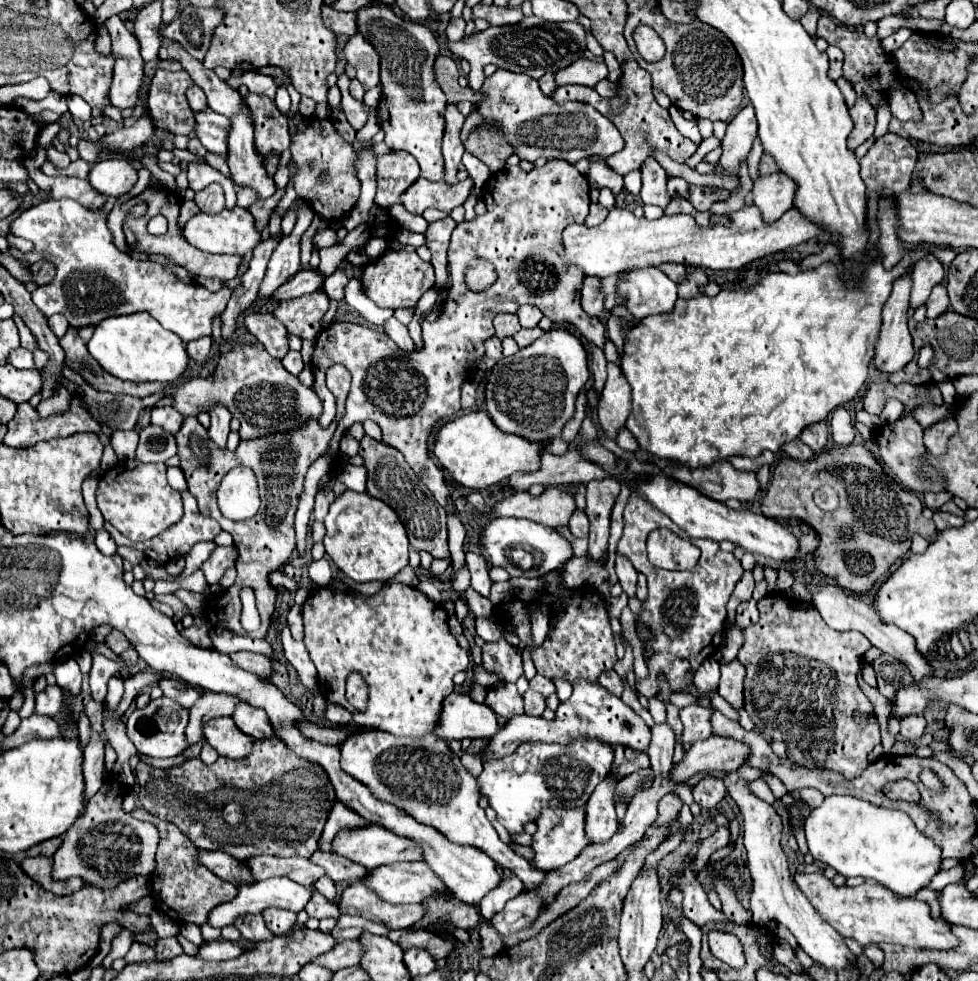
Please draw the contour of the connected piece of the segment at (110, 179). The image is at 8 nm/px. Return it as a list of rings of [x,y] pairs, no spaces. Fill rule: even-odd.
[[[111,158],[97,162],[89,172],[89,184],[103,196],[123,196],[137,182],[137,170],[127,160]]]

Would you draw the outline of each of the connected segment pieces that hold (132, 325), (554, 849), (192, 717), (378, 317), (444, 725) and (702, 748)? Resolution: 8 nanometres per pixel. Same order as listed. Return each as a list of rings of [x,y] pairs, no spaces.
[[[135,312],[129,316],[113,316],[109,320],[103,320],[103,324],[95,328],[93,338],[87,342],[87,348],[105,372],[131,382],[171,382],[177,380],[189,364],[185,342],[179,340],[177,334],[165,330],[147,312]]]
[[[545,808],[537,818],[537,832],[533,834],[535,866],[547,872],[571,862],[589,844],[583,832],[583,822],[585,822],[583,808]]]
[[[203,692],[203,696],[197,700],[193,708],[189,708],[189,724],[185,730],[185,738],[189,744],[197,744],[203,738],[201,728],[203,724],[221,718],[221,716],[231,716],[233,706],[239,702],[239,698],[229,696],[229,694],[215,694],[215,692]]]
[[[349,280],[345,286],[345,300],[343,304],[343,320],[353,322],[353,324],[363,324],[363,326],[383,326],[385,320],[393,316],[395,310],[391,308],[379,308],[375,306],[361,288],[359,280]]]
[[[449,694],[443,702],[443,714],[441,722],[435,734],[447,738],[491,738],[495,736],[503,726],[497,720],[495,710],[491,710],[487,704],[473,702],[467,694]]]
[[[711,736],[703,742],[695,742],[685,752],[681,762],[673,764],[673,772],[669,772],[669,780],[673,780],[673,784],[683,784],[691,776],[705,770],[735,772],[743,764],[747,754],[749,748],[743,742],[737,742],[733,738]]]

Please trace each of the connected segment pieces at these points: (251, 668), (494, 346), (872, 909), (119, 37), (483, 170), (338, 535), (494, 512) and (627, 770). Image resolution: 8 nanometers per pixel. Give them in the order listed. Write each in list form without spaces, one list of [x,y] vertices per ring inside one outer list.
[[[237,652],[231,656],[241,668],[245,668],[247,672],[253,672],[257,676],[275,676],[275,666],[271,662],[271,658],[263,656],[263,654],[253,654],[253,652]]]
[[[491,336],[491,338],[487,338],[487,340],[483,342],[483,346],[485,346],[485,354],[487,354],[489,358],[493,358],[493,360],[499,360],[499,358],[503,356],[501,340],[497,340],[497,336]]]
[[[797,872],[797,888],[807,896],[825,922],[829,922],[841,936],[853,938],[863,946],[875,942],[901,944],[919,950],[949,950],[957,946],[955,936],[949,932],[949,924],[945,920],[933,920],[927,902],[897,900],[893,892],[871,884],[835,886],[833,880],[821,874]]]
[[[109,16],[105,28],[111,36],[115,74],[111,84],[111,104],[117,108],[133,108],[137,102],[137,90],[143,82],[143,58],[139,54],[137,38],[125,28],[119,16]]]
[[[465,152],[462,156],[461,160],[463,166],[467,168],[467,172],[469,172],[469,176],[473,178],[473,182],[475,182],[475,188],[483,188],[485,184],[487,184],[487,180],[489,180],[489,176],[491,176],[491,172],[489,172],[489,168],[479,160],[479,158],[475,158],[471,152]]]
[[[345,490],[325,516],[325,552],[355,582],[389,580],[409,562],[409,540],[399,516],[369,494]]]
[[[547,488],[541,496],[531,496],[529,492],[511,494],[497,502],[489,510],[489,518],[513,516],[513,518],[527,518],[551,528],[563,526],[569,522],[569,516],[575,512],[573,494],[565,488]]]
[[[623,746],[615,748],[615,758],[613,758],[613,766],[611,766],[615,780],[621,780],[627,774],[633,774],[635,770],[641,770],[647,766],[649,766],[649,756],[645,756],[645,752],[635,752],[635,750],[623,748]]]

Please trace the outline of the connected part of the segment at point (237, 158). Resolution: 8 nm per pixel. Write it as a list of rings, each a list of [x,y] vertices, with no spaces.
[[[243,114],[233,116],[231,124],[233,124],[233,128],[231,128],[231,134],[229,134],[229,154],[227,154],[231,180],[239,188],[249,188],[249,190],[257,192],[259,200],[267,200],[269,196],[275,194],[275,182],[273,182],[273,178],[267,176],[267,172],[263,168],[263,156],[259,156],[257,148],[253,148],[253,126]]]

